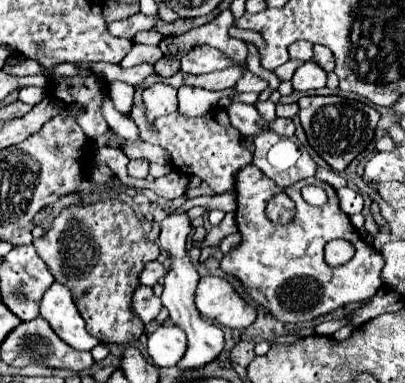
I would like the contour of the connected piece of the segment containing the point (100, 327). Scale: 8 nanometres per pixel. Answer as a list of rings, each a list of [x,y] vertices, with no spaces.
[[[109,197],[95,203],[83,203],[83,201],[73,203],[53,219],[51,229],[47,229],[43,237],[33,239],[33,245],[39,257],[49,267],[49,271],[53,273],[55,281],[63,283],[73,293],[73,301],[81,317],[85,319],[87,331],[91,335],[95,335],[101,343],[133,343],[139,339],[145,325],[141,319],[137,319],[137,315],[133,313],[133,309],[129,309],[129,305],[133,289],[141,285],[139,283],[141,269],[149,261],[155,261],[161,255],[161,249],[145,237],[141,221],[127,203]]]

